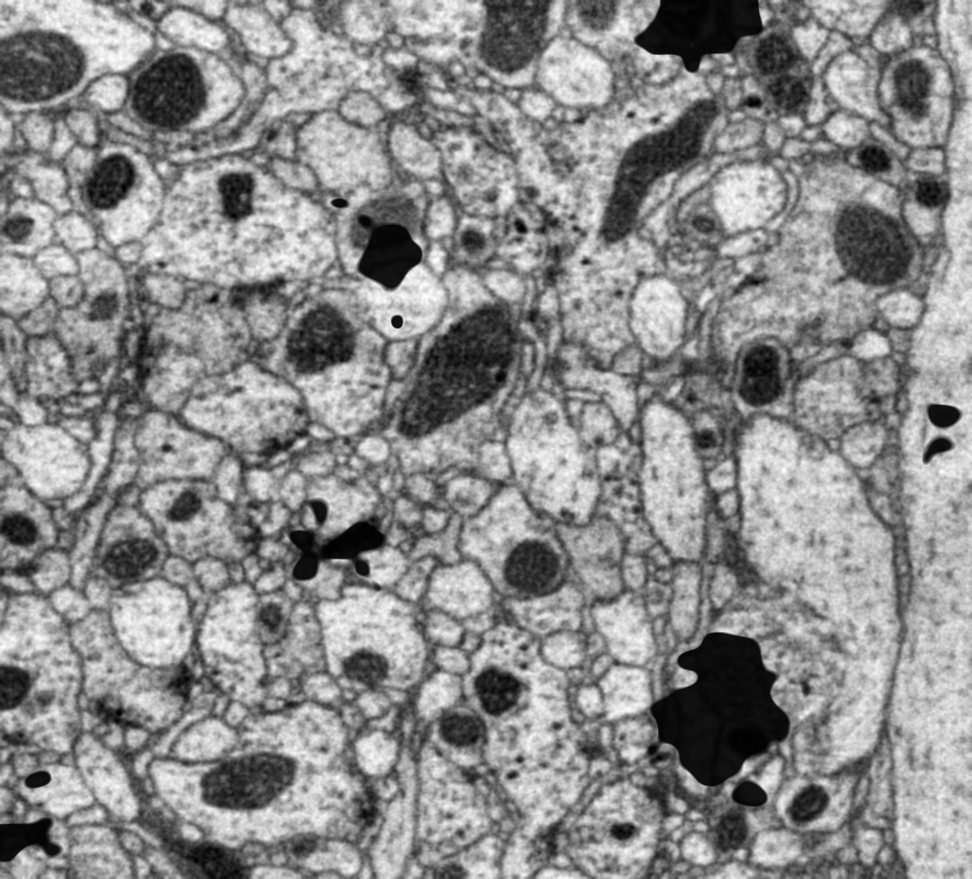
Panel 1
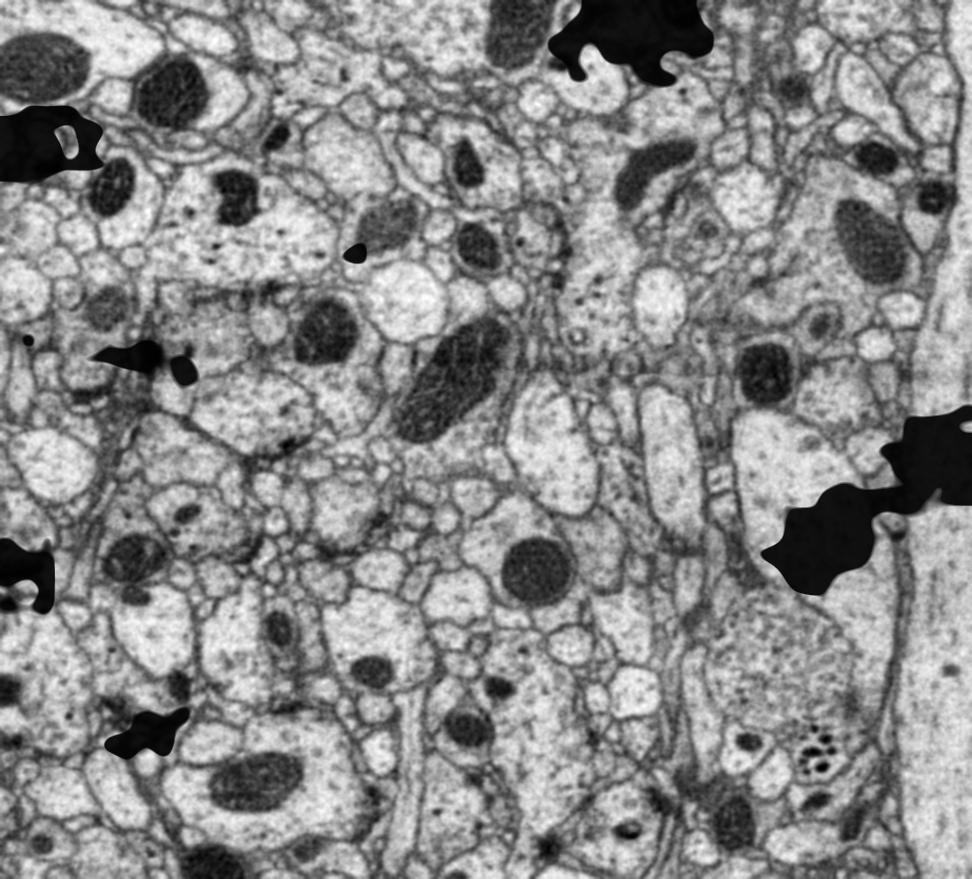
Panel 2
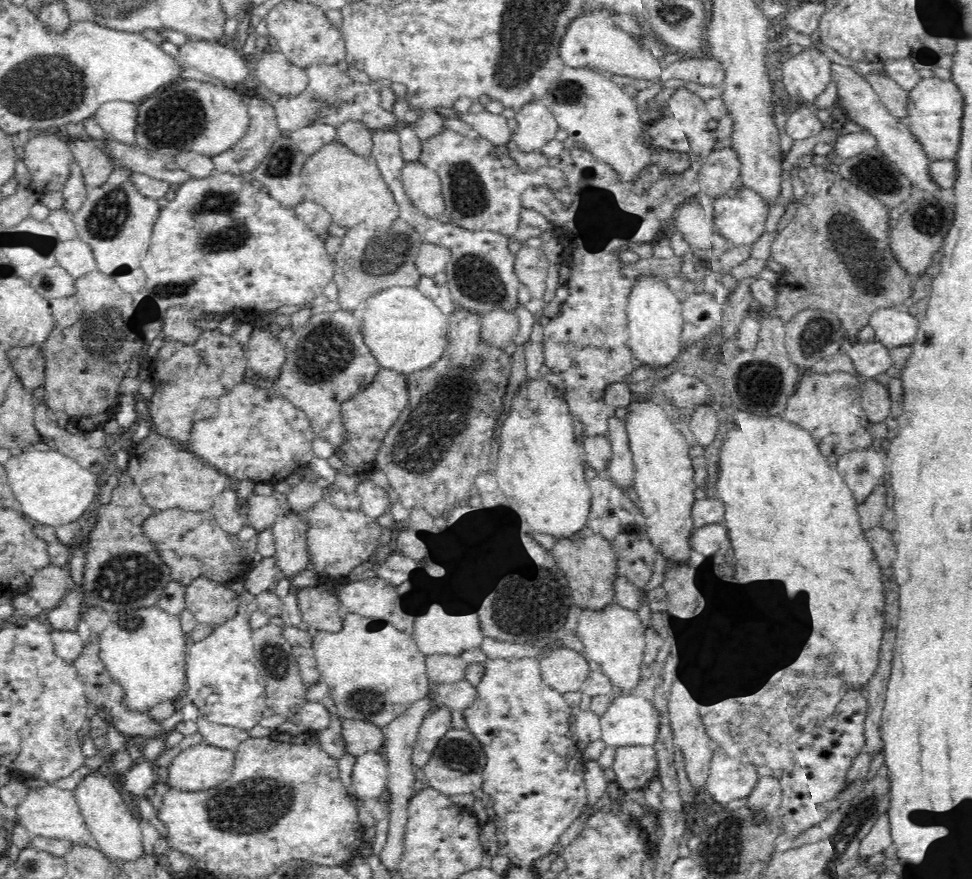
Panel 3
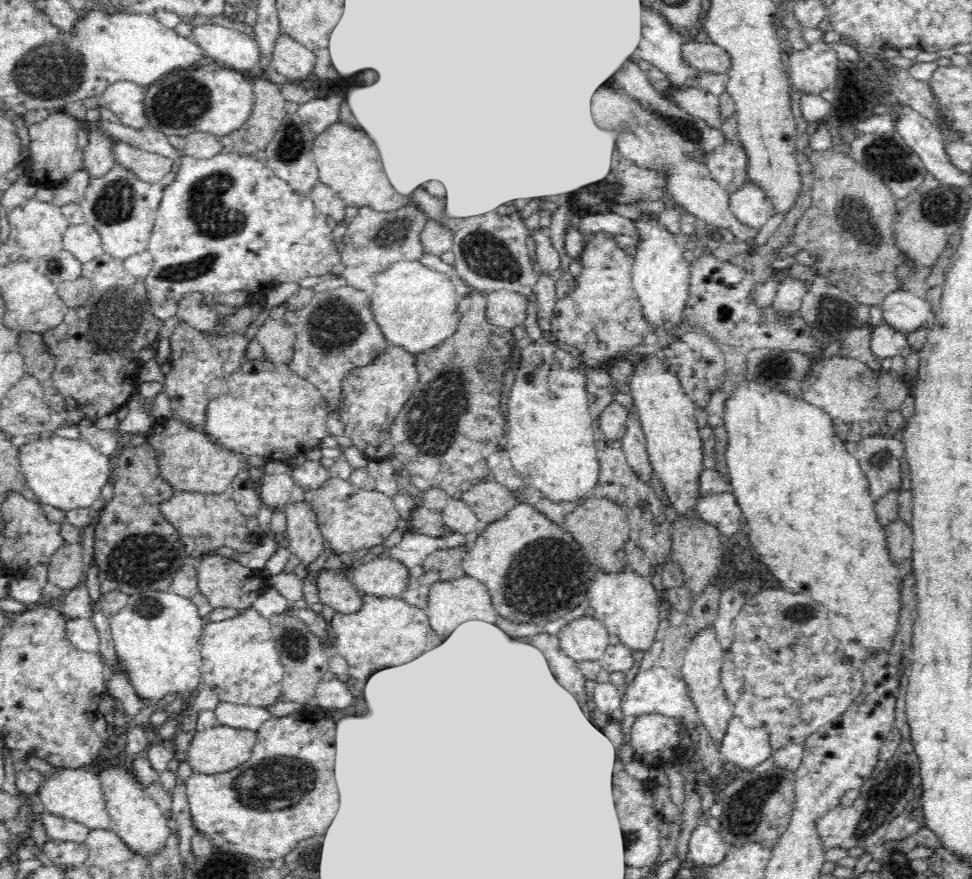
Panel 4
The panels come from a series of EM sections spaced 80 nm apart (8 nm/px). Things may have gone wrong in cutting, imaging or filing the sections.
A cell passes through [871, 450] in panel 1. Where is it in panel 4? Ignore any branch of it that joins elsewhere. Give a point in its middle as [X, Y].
[880, 457]

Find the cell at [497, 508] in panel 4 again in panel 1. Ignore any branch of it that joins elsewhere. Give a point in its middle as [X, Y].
[465, 495]

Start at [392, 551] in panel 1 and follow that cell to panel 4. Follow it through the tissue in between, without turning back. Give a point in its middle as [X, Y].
[387, 577]

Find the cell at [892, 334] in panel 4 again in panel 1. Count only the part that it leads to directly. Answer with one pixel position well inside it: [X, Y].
[869, 344]

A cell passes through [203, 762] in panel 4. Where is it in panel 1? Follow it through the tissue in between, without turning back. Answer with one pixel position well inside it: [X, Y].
[209, 739]

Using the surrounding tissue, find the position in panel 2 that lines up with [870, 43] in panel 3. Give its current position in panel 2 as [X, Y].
[875, 27]

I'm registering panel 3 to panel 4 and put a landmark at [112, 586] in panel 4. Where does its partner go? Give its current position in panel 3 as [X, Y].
[101, 606]

